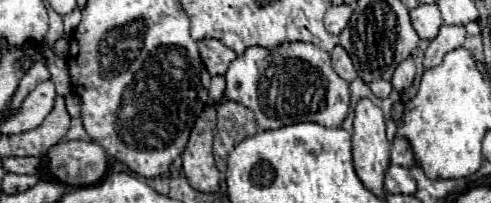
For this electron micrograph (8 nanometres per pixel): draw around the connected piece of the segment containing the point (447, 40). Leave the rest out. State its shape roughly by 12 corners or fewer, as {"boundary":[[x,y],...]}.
{"boundary":[[441,25],[425,49],[423,67],[437,67],[445,53],[461,47],[465,29]]}

